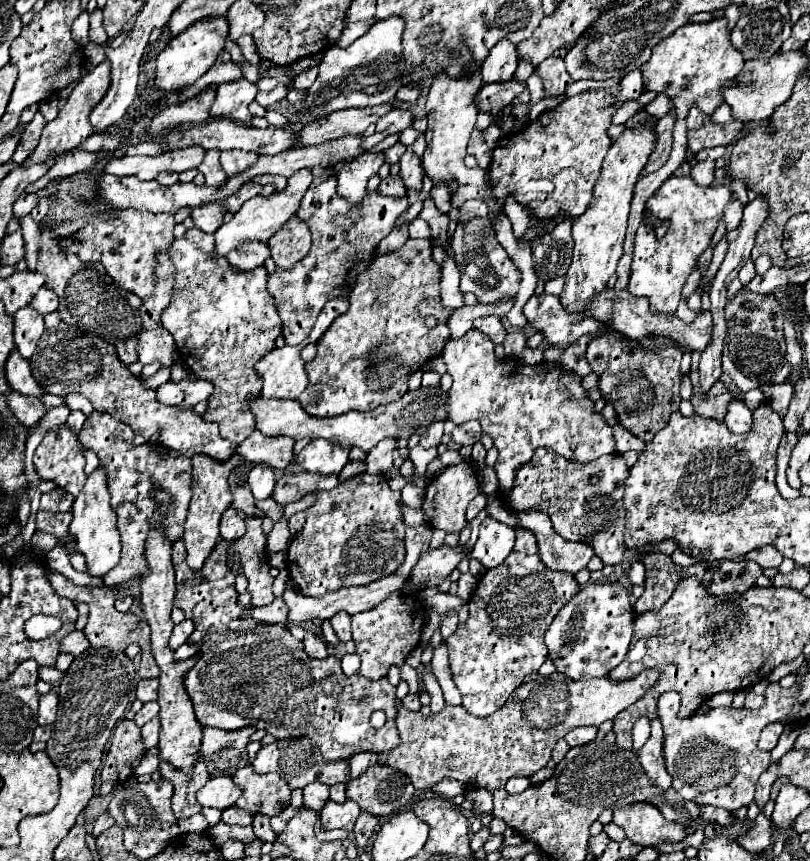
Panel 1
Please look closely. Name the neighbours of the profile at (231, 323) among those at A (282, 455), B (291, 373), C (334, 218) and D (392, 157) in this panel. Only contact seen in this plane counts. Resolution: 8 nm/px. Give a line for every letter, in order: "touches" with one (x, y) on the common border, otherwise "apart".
A: touches (247, 437)
B: touches (257, 370)
C: touches (275, 304)
D: apart

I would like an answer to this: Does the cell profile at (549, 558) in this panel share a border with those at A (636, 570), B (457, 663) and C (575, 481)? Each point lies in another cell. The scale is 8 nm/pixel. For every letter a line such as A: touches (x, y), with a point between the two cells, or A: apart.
A: apart
B: touches (539, 555)
C: touches (555, 531)

